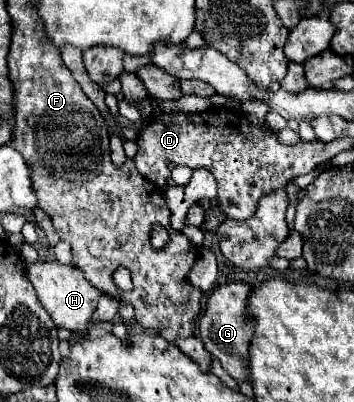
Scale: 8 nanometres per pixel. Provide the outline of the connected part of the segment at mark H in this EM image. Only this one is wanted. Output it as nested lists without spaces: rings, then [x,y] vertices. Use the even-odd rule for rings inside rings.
[[[33,263],[27,269],[27,277],[35,287],[35,293],[39,297],[39,301],[43,303],[43,307],[47,309],[47,313],[53,317],[57,327],[65,327],[69,331],[75,333],[83,333],[97,309],[97,301],[101,297],[101,293],[97,289],[93,289],[93,285],[85,279],[85,275],[69,265],[61,265],[61,263]]]

